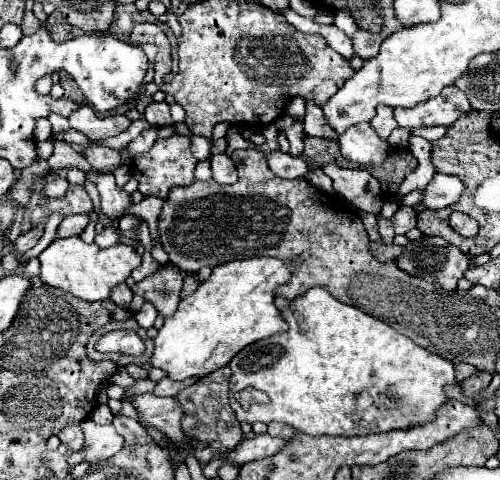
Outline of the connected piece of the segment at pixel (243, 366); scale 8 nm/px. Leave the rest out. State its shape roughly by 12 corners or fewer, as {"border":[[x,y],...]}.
{"border":[[323,287],[241,349],[239,421],[431,423],[455,365]]}

